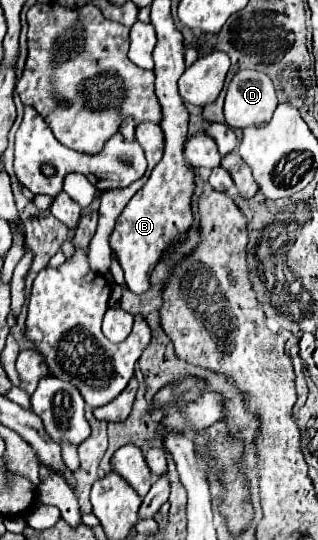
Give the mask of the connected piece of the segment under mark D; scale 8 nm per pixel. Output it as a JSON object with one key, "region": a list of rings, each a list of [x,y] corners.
{"region":[[[238,71],[226,91],[224,117],[230,127],[264,125],[278,105],[272,79],[262,71]]]}

